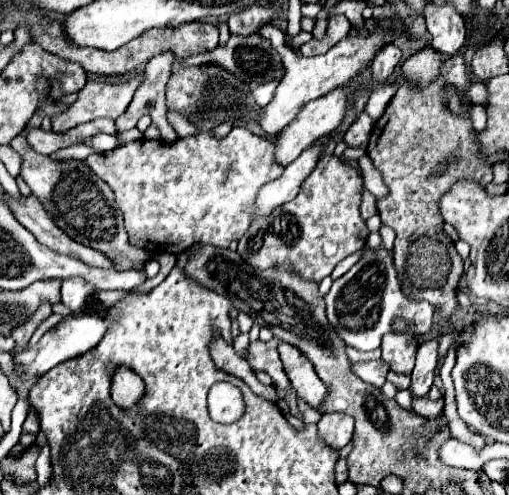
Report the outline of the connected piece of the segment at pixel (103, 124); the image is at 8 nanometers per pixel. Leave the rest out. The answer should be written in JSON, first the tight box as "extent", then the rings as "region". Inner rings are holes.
{"extent":[27,118,117,154],"region":[[[97,118],[97,120],[91,120],[87,124],[79,124],[77,128],[71,128],[67,132],[63,132],[63,134],[45,132],[41,128],[35,128],[35,130],[27,132],[27,140],[35,148],[35,152],[39,152],[39,154],[53,154],[59,148],[73,146],[73,144],[77,144],[77,142],[89,138],[89,136],[95,136],[99,132],[115,134],[117,130],[115,130],[113,120],[109,120],[109,118]]]}

